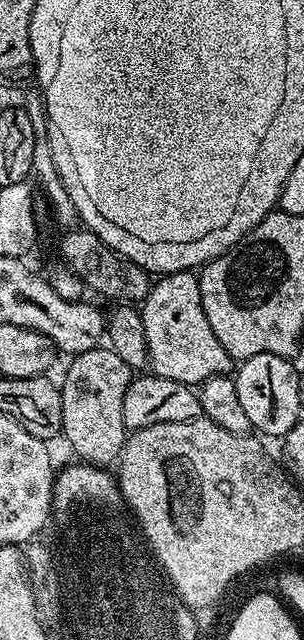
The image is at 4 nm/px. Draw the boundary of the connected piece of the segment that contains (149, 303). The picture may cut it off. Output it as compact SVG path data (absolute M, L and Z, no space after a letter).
M183 270L157 277L151 283L148 295L139 307L142 328L146 328L148 366L151 373L166 376L166 380L178 380L196 388L211 378L233 373L234 359L222 348L206 312L202 312L200 280L193 271Z

